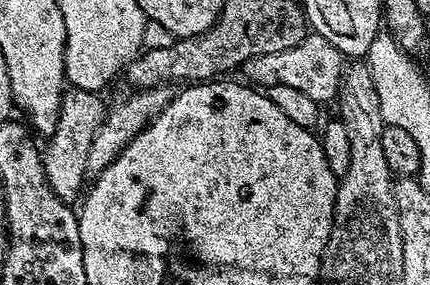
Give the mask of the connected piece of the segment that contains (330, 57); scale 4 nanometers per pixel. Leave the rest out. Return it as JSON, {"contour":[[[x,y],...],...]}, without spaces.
{"contour":[[[315,33],[304,36],[298,45],[290,49],[282,49],[282,53],[266,53],[262,57],[250,57],[242,64],[243,78],[249,84],[260,89],[267,89],[272,86],[288,85],[306,93],[307,97],[313,99],[319,105],[325,105],[337,98],[340,93],[340,85],[344,82],[346,70],[346,57],[326,37]]]}

